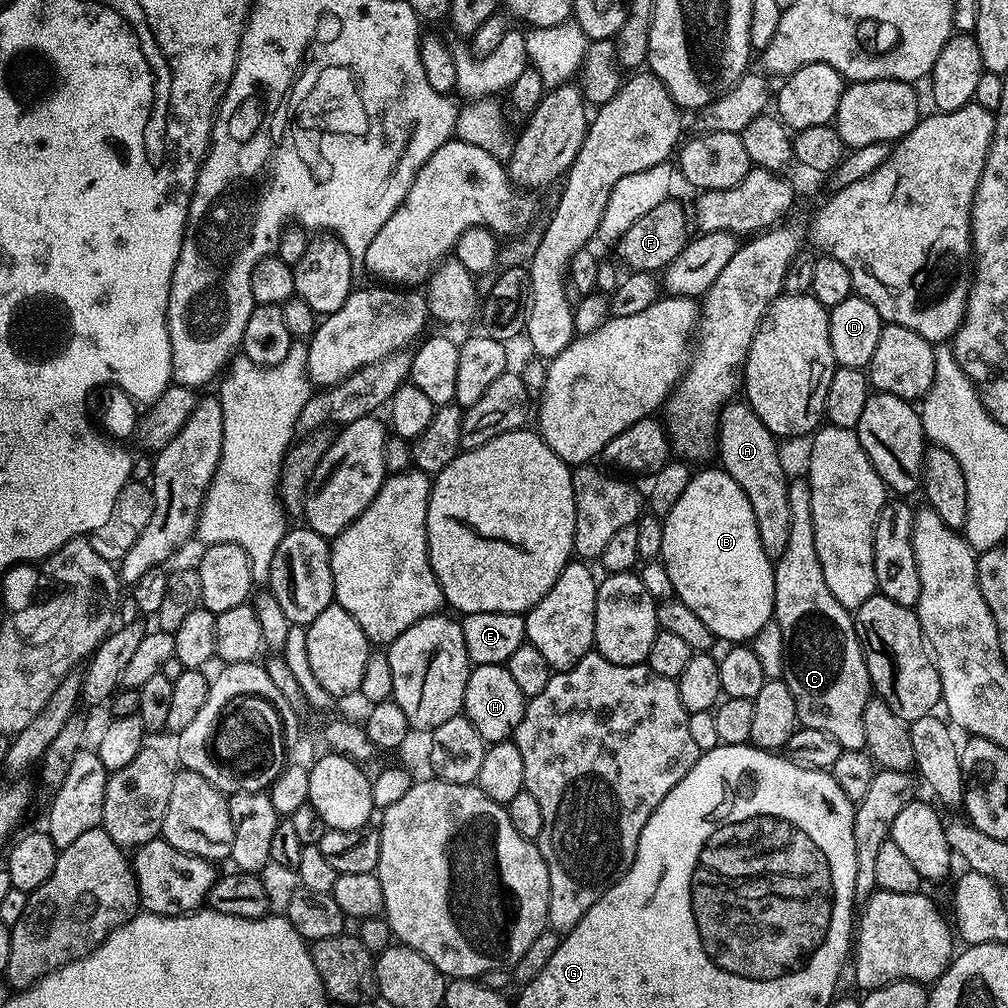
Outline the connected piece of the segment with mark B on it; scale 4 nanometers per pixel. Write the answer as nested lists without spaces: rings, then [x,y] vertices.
[[[713,466],[713,468],[706,469],[701,476],[700,473],[693,475],[690,486],[686,486],[686,494],[682,494],[682,498],[678,498],[674,510],[670,510],[670,514],[663,517],[662,523],[664,529],[662,530],[662,550],[659,563],[664,565],[666,574],[670,574],[675,599],[690,606],[690,610],[694,610],[694,614],[698,614],[698,618],[702,618],[702,622],[706,622],[706,626],[710,626],[713,637],[720,639],[721,636],[724,640],[732,640],[728,642],[751,641],[773,619],[776,603],[774,602],[774,564],[768,559],[766,550],[762,550],[762,542],[758,538],[758,522],[754,522],[754,510],[748,508],[746,494],[742,494],[740,487],[733,484],[729,476],[725,476],[723,468]]]

